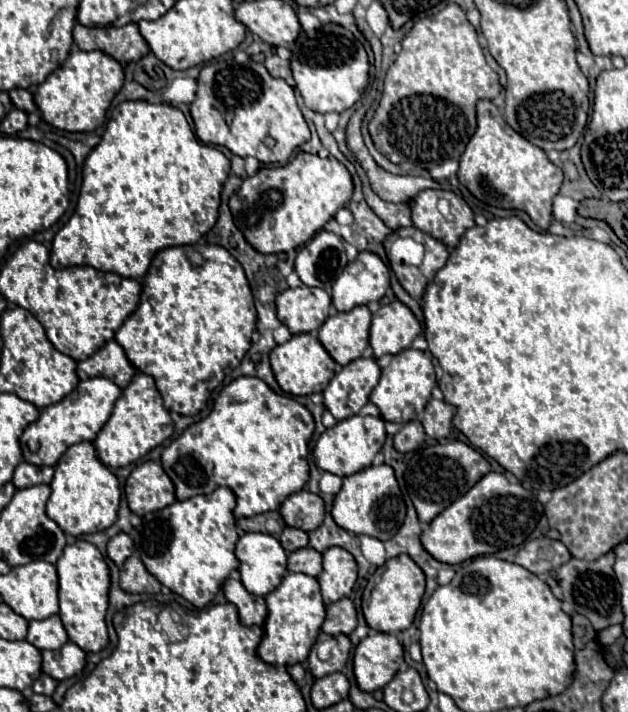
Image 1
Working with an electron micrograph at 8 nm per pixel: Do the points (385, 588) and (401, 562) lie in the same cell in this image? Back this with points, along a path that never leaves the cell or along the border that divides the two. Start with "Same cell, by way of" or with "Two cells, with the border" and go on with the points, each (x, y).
Same cell, by way of (393, 575)

